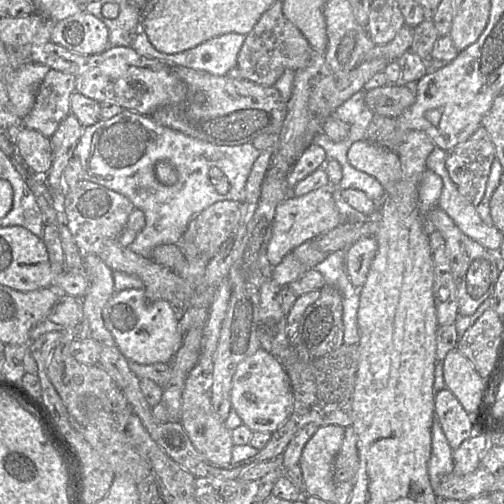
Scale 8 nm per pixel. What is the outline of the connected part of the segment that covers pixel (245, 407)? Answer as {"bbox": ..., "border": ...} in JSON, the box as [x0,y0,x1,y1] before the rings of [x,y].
{"bbox":[230,348,293,431],"border":[[[259,348],[242,360],[233,374],[230,392],[231,406],[251,431],[276,431],[293,410],[290,378],[277,357]]]}

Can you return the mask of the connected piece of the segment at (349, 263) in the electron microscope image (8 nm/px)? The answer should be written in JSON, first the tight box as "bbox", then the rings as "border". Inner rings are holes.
{"bbox":[345,237,377,289],"border":[[[363,237],[345,252],[345,268],[353,286],[361,289],[377,253],[375,237]]]}

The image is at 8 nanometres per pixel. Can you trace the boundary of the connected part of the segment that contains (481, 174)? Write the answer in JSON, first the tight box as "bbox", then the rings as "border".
{"bbox":[446,125,495,207],"border":[[[481,125],[465,142],[458,144],[446,154],[446,169],[458,192],[475,207],[481,202],[488,182],[491,165],[495,159],[495,147]]]}

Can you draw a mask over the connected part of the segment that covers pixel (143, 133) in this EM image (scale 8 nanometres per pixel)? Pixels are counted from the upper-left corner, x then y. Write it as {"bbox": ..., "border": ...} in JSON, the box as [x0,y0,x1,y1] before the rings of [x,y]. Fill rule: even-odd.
{"bbox":[74,109,261,258],"border":[[[123,109],[116,116],[102,120],[83,129],[75,148],[74,156],[81,163],[80,180],[100,184],[110,190],[127,197],[136,209],[143,211],[146,219],[145,227],[137,234],[129,248],[134,253],[150,258],[151,251],[162,244],[178,244],[186,231],[189,222],[210,205],[224,200],[242,203],[246,195],[246,183],[255,161],[261,151],[252,142],[238,146],[220,146],[187,136],[179,131],[157,124],[151,117]],[[157,162],[171,162],[178,171],[178,181],[171,186],[161,184],[155,176]],[[216,167],[222,171],[229,182],[226,193],[219,193],[210,180],[209,171]]]}

